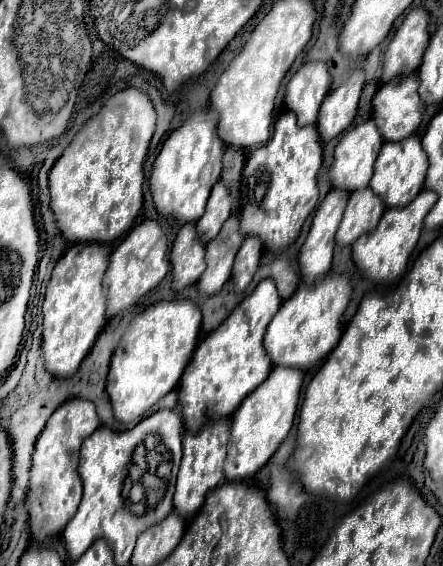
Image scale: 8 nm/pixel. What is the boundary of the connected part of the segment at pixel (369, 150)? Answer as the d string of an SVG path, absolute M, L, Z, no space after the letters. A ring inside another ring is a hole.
M373 119L343 133L339 145L335 147L333 165L329 167L331 185L347 193L367 187L381 145L383 139Z

